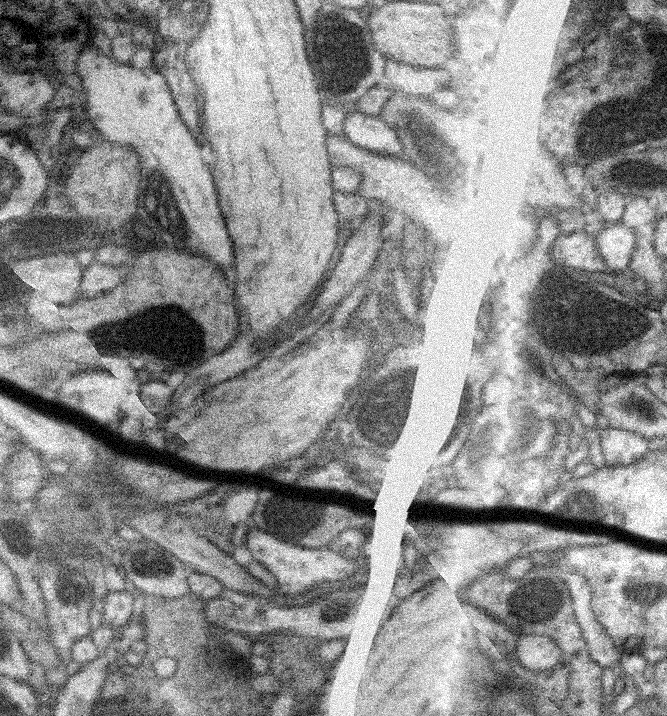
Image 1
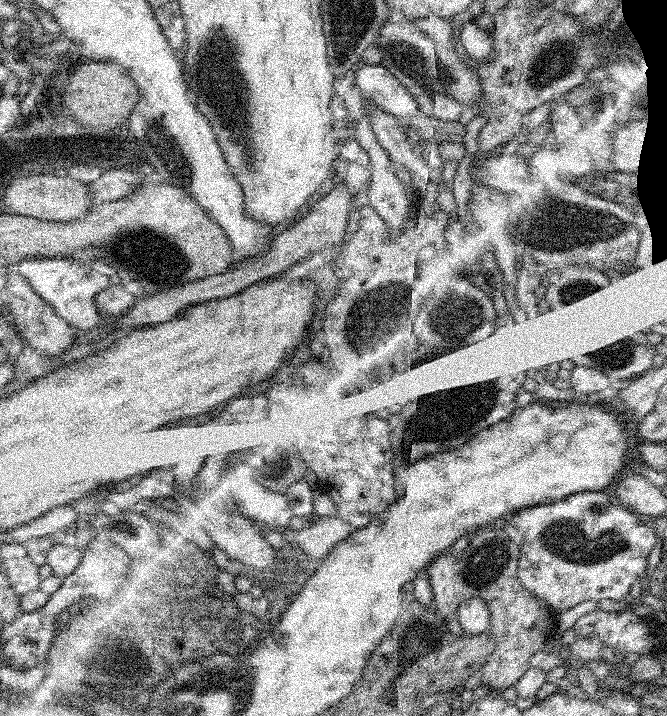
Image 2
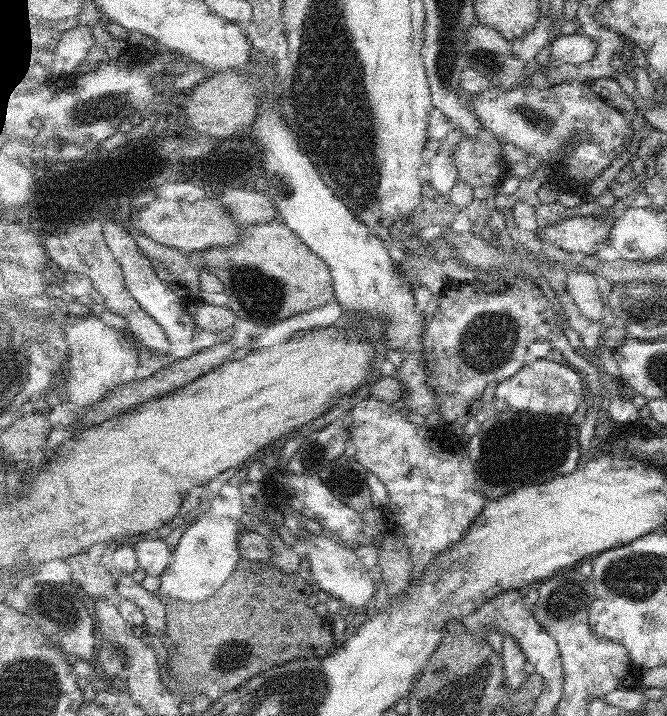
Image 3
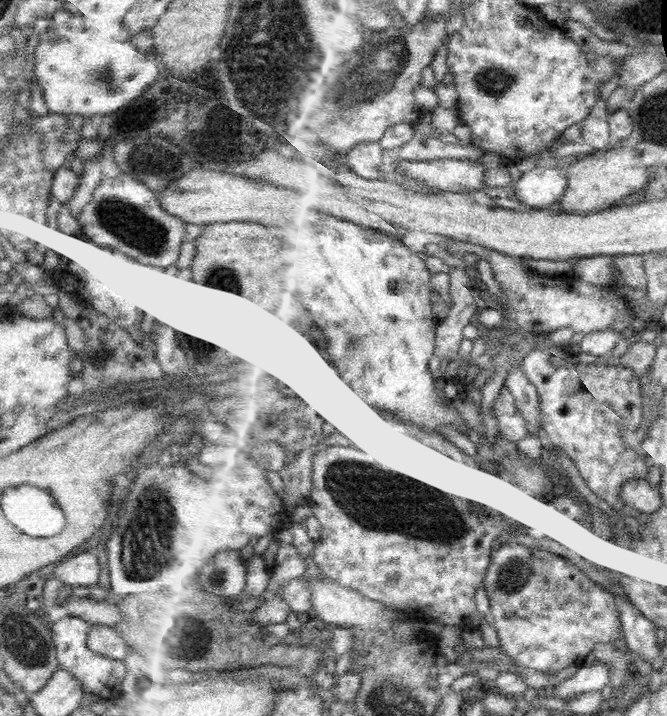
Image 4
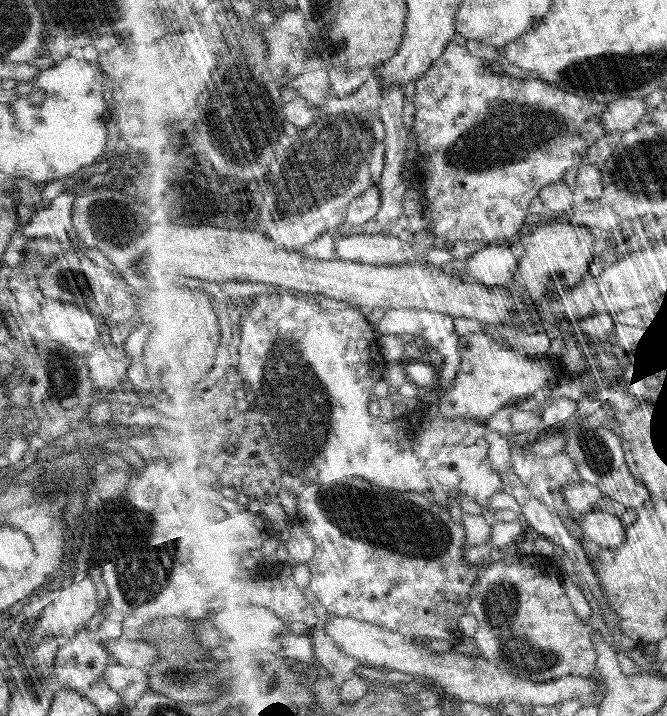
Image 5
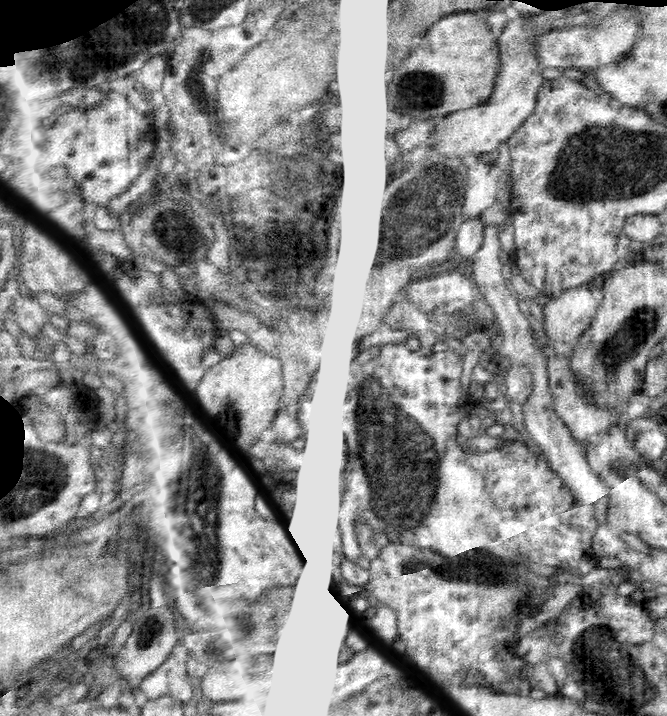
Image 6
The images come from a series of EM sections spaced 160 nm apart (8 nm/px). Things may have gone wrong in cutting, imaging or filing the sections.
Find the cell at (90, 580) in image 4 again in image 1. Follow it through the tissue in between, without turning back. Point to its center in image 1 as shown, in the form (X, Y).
(118, 611)

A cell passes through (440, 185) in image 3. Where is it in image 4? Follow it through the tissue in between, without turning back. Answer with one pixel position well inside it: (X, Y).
(366, 161)

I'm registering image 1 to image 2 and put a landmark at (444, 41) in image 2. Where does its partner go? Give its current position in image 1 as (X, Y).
(445, 122)

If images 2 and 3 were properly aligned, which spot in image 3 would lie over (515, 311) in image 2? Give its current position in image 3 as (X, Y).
(603, 387)

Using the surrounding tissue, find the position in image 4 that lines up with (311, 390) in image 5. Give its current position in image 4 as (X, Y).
(369, 327)

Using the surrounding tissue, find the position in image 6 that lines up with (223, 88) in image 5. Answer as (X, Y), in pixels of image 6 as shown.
(279, 127)

